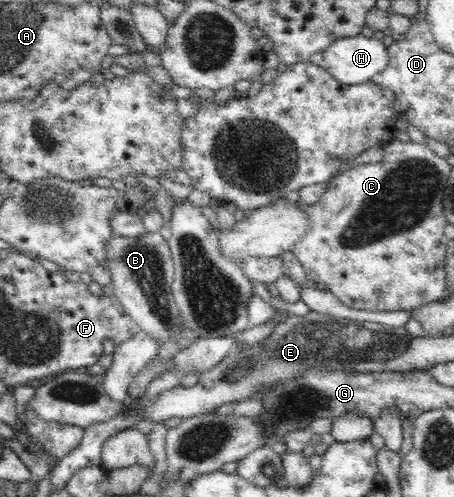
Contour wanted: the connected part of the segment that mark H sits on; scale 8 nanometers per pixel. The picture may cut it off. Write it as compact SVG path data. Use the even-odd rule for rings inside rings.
M363 35L342 37L326 47L320 63L334 80L352 86L373 80L389 63L389 54L381 41Z

